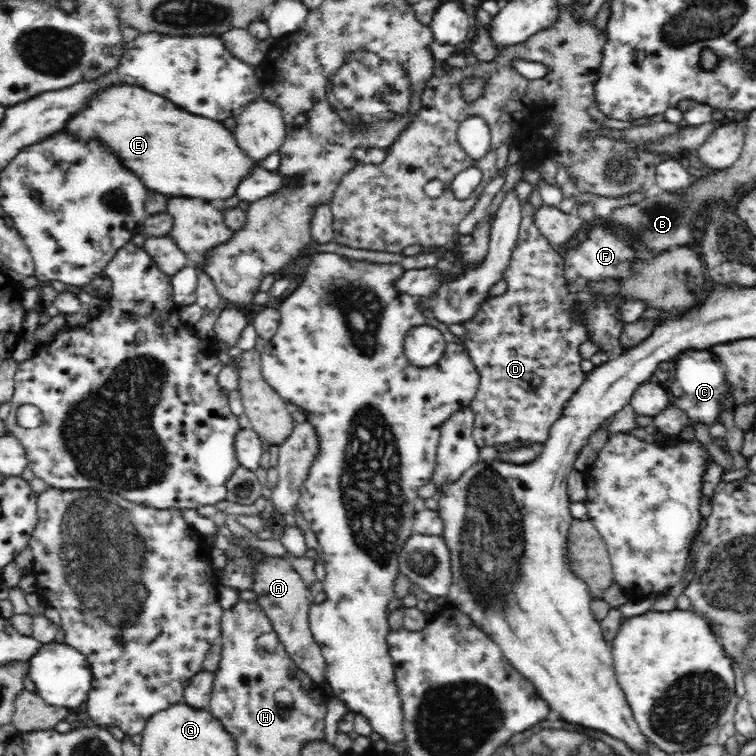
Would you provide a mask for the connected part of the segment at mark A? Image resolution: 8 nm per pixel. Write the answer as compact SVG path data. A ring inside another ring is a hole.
M270 557L266 562L260 564L256 574L256 584L253 590L256 592L256 601L260 607L268 612L272 619L272 625L278 631L280 641L284 643L286 651L304 673L306 673L317 684L326 681L328 666L326 659L321 653L320 645L313 639L307 623L307 614L312 604L313 594L306 588L301 574L290 568L290 565L280 557Z

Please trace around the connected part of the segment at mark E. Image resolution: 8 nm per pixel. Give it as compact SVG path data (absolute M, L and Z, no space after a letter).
M130 84L96 90L82 110L66 120L64 132L82 142L96 140L104 144L146 188L160 194L202 200L228 198L234 194L238 180L252 168L220 122L188 116L170 100Z

